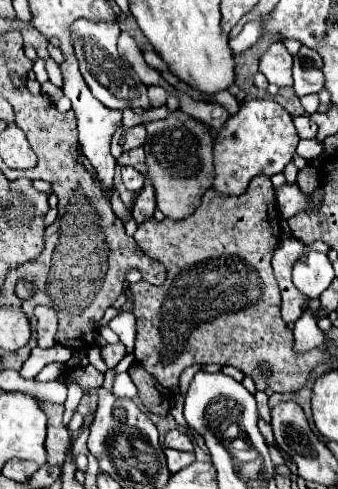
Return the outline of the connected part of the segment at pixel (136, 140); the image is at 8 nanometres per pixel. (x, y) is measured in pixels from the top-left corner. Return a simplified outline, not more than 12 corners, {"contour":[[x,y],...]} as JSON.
{"contour":[[145,124],[125,130],[123,150],[145,142]]}

